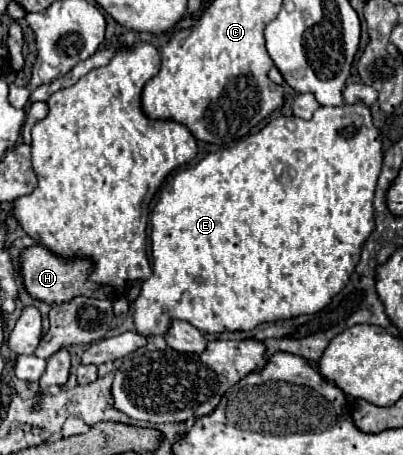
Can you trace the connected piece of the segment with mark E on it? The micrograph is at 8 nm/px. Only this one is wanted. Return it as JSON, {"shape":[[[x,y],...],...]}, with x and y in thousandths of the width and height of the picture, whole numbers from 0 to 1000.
{"shape":[[[876,229],[876,233],[846,233],[846,237],[797,233],[777,251],[772,264],[752,264],[752,259],[732,259],[732,255],[677,259],[638,295],[600,303],[581,319],[561,323],[558,330],[509,343],[494,360],[459,369],[454,378],[439,378],[404,409],[395,440],[380,457],[380,479],[375,479],[375,492],[380,492],[380,501],[375,501],[380,607],[355,620],[350,642],[330,664],[335,725],[355,738],[385,738],[385,734],[409,738],[424,703],[459,703],[459,708],[474,708],[479,716],[489,716],[509,734],[548,734],[548,730],[583,730],[583,725],[618,730],[653,708],[687,708],[687,703],[732,699],[742,690],[792,686],[866,620],[866,611],[893,571],[896,541],[931,501],[926,422],[935,409],[935,391],[945,382],[945,352],[950,352],[945,299],[921,264],[921,246],[901,229]]]}

